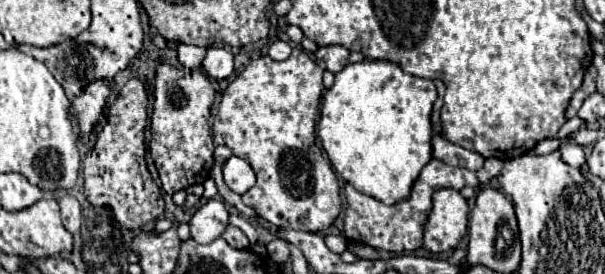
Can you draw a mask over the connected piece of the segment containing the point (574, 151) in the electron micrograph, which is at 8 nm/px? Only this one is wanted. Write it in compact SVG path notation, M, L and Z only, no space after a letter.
M565 142L565 144L561 144L559 152L561 152L561 160L565 160L573 168L581 168L581 164L585 162L585 154L583 154L583 150L581 150L579 144Z

